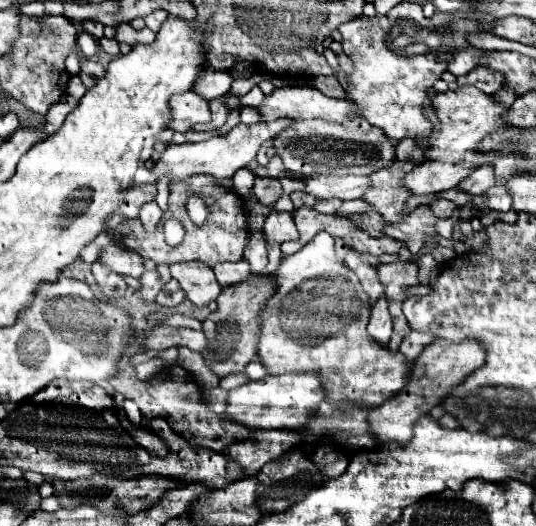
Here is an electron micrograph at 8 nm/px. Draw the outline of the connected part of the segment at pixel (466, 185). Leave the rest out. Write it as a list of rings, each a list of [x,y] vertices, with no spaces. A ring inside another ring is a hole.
[[[483,165],[483,167],[477,167],[467,179],[463,179],[459,183],[459,189],[465,191],[465,193],[469,193],[469,195],[481,195],[487,189],[491,189],[491,185],[495,185],[493,167]]]

